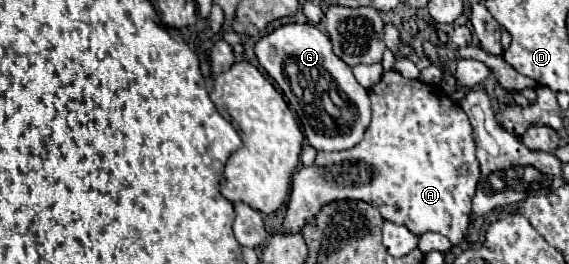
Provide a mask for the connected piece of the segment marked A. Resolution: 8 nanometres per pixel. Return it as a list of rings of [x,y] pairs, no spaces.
[[[393,69],[385,71],[379,83],[369,89],[369,97],[373,119],[363,141],[347,151],[319,151],[313,165],[301,167],[293,173],[291,197],[281,233],[295,233],[295,229],[301,231],[303,225],[315,219],[315,213],[319,213],[319,209],[331,201],[359,199],[377,207],[387,221],[405,225],[415,235],[435,231],[445,235],[453,245],[461,243],[469,227],[471,199],[479,181],[479,161],[475,157],[475,141],[469,117],[441,87],[421,83],[417,79],[405,79]]]

